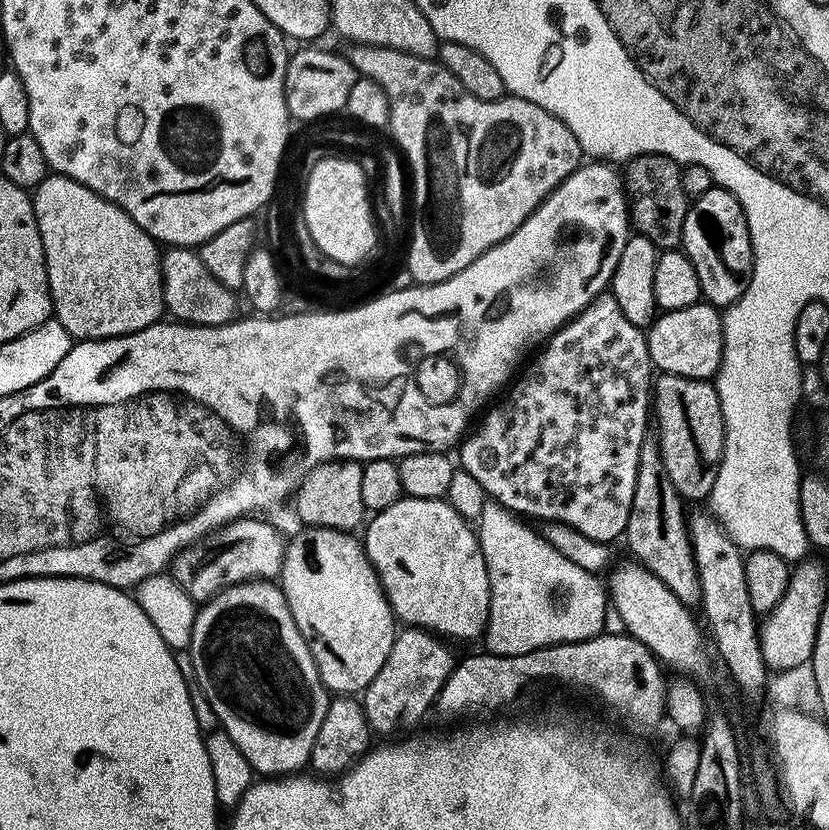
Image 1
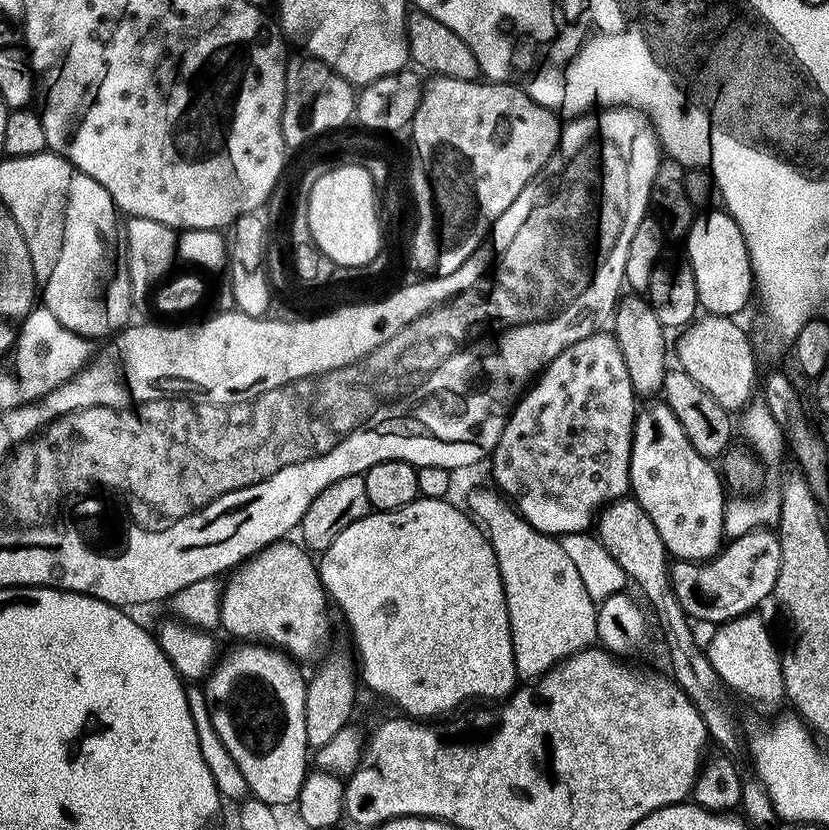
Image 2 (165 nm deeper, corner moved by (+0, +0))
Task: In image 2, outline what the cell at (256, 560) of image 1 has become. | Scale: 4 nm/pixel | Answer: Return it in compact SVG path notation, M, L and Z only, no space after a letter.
M288 538L277 540L269 548L248 557L223 581L220 593L220 628L237 636L237 641L263 642L287 654L293 661L301 662L300 660L312 660L316 655L319 657L325 651L323 648L328 642L330 601L324 587L320 585L317 561L307 548L299 543L291 544L290 541Z

